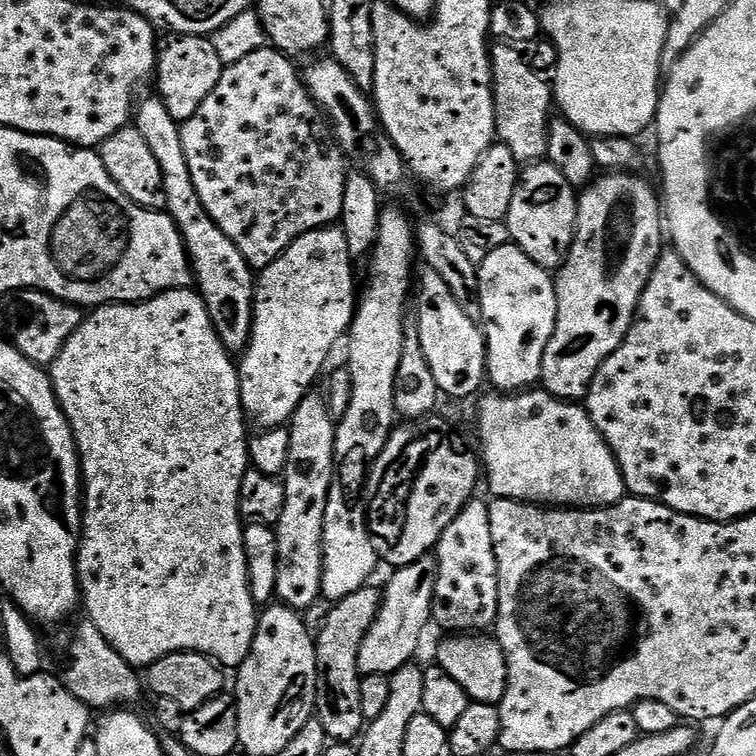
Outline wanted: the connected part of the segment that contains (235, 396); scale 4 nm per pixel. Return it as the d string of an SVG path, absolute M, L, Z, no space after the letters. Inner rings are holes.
M174 288L171 292L162 292L151 300L134 304L106 304L93 312L96 312L93 316L85 315L81 319L78 330L66 341L58 358L50 366L56 401L70 422L76 448L80 451L82 535L78 540L76 576L80 580L82 608L88 611L90 623L98 626L98 634L102 634L102 638L106 638L106 642L110 642L110 646L137 670L147 669L149 664L171 652L201 652L204 656L211 656L225 669L239 669L240 663L252 649L258 606L248 585L245 525L240 514L240 487L245 472L250 468L250 432L244 429L246 417L240 405L237 361L218 338L204 299L199 291L192 288Z

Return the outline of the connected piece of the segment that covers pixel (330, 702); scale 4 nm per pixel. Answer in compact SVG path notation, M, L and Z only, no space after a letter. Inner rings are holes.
M366 586L362 590L354 590L354 594L350 594L350 598L342 598L335 601L331 605L332 608L328 612L328 617L324 620L324 625L320 628L320 633L315 633L314 639L316 641L316 710L314 713L315 719L322 722L322 730L326 730L329 741L332 742L352 742L357 739L363 733L366 727L366 721L362 710L360 709L360 681L362 679L360 671L358 670L358 650L362 646L362 642L366 638L366 634L370 630L370 626L376 621L376 616L380 612L380 605L382 603L382 592L379 587L372 588L373 586Z

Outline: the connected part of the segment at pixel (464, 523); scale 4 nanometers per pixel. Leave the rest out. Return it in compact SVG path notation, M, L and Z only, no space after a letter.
M480 498L469 500L467 506L458 514L458 518L454 518L454 522L450 522L450 526L446 526L442 538L436 544L434 555L438 566L438 578L434 586L432 620L435 623L440 623L446 630L444 632L448 634L480 634L485 631L483 628L491 629L496 623L496 615L498 614L498 562L496 561L496 543L494 538L490 538L490 510L488 509L488 504L485 501L480 501Z

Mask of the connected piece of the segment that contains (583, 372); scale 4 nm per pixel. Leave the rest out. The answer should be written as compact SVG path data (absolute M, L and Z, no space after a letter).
M632 170L605 171L597 175L578 196L574 242L564 264L554 276L558 302L556 329L546 346L540 375L543 391L560 400L583 401L602 362L606 362L606 358L610 358L610 354L614 354L614 350L623 344L624 337L632 329L632 321L640 311L642 294L654 274L654 266L662 251L660 243L666 240L666 232L662 227L661 197L657 189L655 192L642 177L634 173Z

